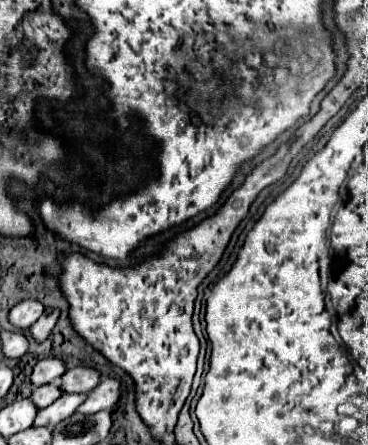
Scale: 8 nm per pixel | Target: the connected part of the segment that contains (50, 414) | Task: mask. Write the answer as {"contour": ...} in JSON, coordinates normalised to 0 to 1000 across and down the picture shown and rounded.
{"contour":[[[174,883],[158,901],[147,901],[141,910],[130,910],[125,919],[109,919],[103,924],[103,937],[92,946],[92,960],[103,960],[103,955],[120,955],[120,960],[158,955],[179,937],[201,933],[201,924],[212,919],[212,910],[223,910],[223,897],[234,897],[234,888]]]}

